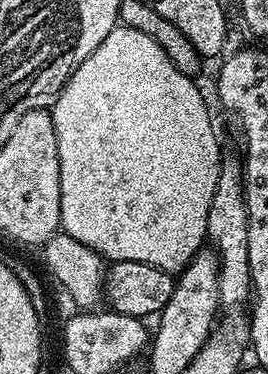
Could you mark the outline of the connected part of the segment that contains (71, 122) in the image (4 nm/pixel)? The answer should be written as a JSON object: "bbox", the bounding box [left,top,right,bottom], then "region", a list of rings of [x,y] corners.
{"bbox":[51,25,223,273],"region":[[[120,25],[114,27],[111,33],[107,33],[107,37],[103,37],[101,44],[96,47],[87,57],[87,61],[79,64],[73,75],[66,81],[65,87],[61,90],[61,94],[57,97],[57,102],[52,104],[51,114],[53,124],[55,125],[55,133],[57,134],[57,144],[59,145],[59,189],[61,190],[61,227],[64,234],[75,237],[75,241],[79,241],[83,245],[87,245],[95,253],[99,253],[102,259],[112,261],[113,263],[122,263],[123,261],[135,261],[136,263],[146,263],[152,267],[158,267],[170,273],[180,273],[187,264],[195,258],[198,251],[202,250],[207,243],[207,212],[211,210],[211,197],[215,197],[215,185],[219,181],[219,165],[223,148],[217,144],[217,131],[213,128],[213,119],[209,116],[209,107],[205,104],[205,99],[201,96],[201,91],[196,87],[194,80],[190,76],[179,73],[179,69],[175,69],[175,65],[171,65],[171,57],[167,57],[167,53],[163,53],[163,49],[159,49],[159,45],[155,45],[155,41],[151,41],[151,37],[147,37],[147,33],[139,33],[139,29],[131,29],[130,27],[122,27]]]}

